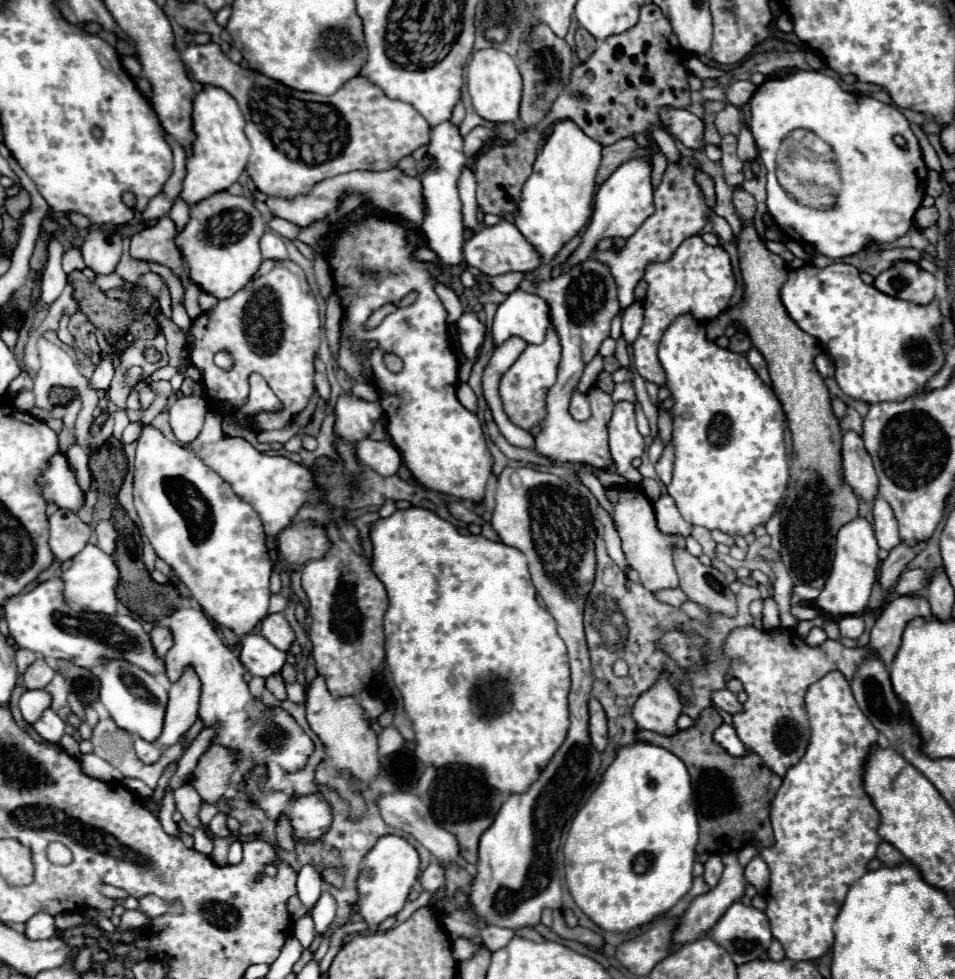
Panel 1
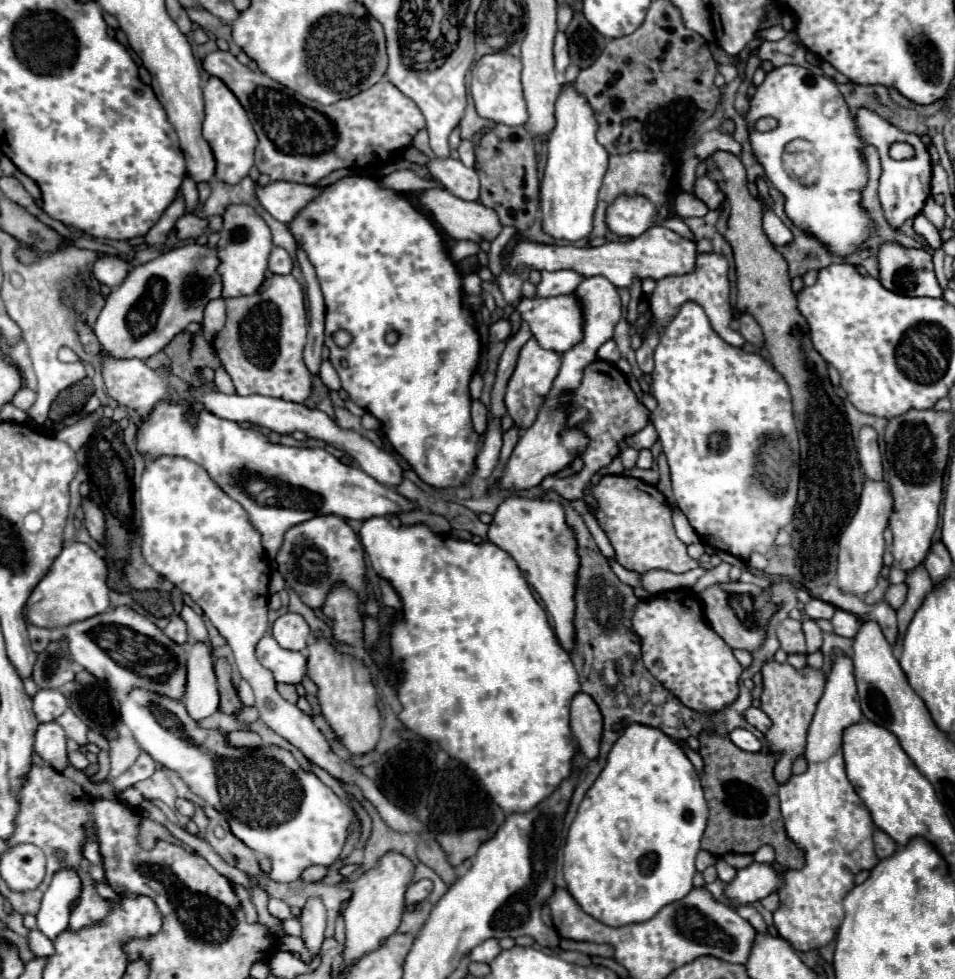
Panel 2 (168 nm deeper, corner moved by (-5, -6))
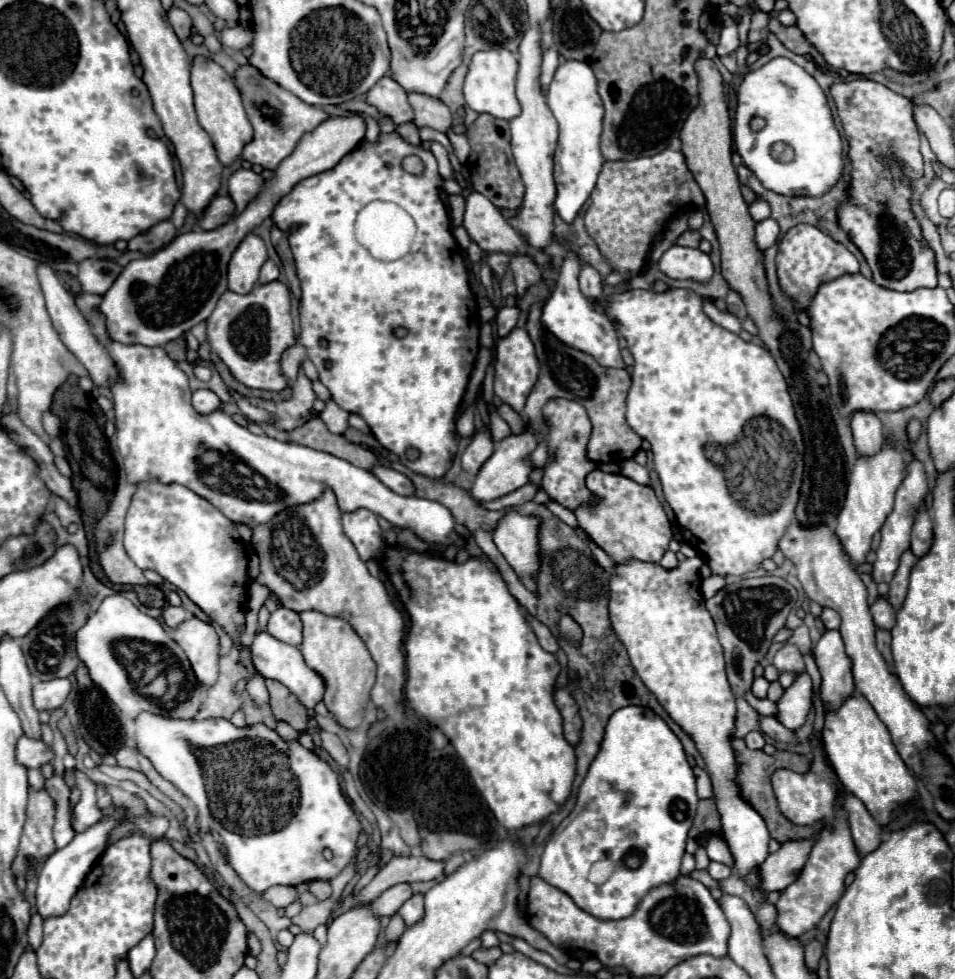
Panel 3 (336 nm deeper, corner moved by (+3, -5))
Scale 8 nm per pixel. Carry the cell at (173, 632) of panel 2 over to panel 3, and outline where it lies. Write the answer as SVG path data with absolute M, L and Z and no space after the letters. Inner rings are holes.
M166 606L164 608L164 622L166 622L166 626L170 628L170 630L174 630L176 626L180 626L182 622L184 622L184 618L186 618L186 610L180 606L180 608L176 608L176 606Z

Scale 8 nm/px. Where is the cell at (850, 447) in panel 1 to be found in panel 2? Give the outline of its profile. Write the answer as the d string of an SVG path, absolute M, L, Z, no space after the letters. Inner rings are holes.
M872 427L860 429L860 445L858 445L860 465L870 479L882 479L882 455L878 447L878 433Z

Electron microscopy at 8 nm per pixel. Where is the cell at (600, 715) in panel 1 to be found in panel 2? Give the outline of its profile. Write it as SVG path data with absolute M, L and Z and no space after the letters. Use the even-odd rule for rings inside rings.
M586 693L574 695L570 727L578 751L586 759L596 759L600 749L600 739L602 739L602 713L590 695Z

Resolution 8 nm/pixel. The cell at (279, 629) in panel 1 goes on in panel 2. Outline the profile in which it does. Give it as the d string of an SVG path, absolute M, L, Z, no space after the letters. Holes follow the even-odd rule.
M284 613L274 621L274 639L290 651L304 651L308 645L310 627L298 613Z

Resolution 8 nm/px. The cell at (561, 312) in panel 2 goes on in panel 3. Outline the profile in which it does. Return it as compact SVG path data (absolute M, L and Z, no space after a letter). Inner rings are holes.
M570 252L560 268L560 276L556 282L556 288L552 292L552 296L544 302L542 306L542 324L566 346L572 346L580 352L586 352L590 356L594 356L594 360L598 360L598 364L608 366L608 368L626 368L622 356L620 356L620 346L618 346L618 336L616 330L612 332L612 322L608 320L608 316L600 310L594 310L588 300L584 300L580 288L578 288L578 274L580 274L580 264L576 264L576 260L572 260L572 256L576 256L574 252Z

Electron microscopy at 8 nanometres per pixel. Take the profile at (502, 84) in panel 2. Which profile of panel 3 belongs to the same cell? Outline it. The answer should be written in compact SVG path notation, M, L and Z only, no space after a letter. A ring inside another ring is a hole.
M494 48L486 52L476 52L472 56L466 80L464 80L464 98L466 104L476 110L478 114L486 112L502 120L512 120L520 114L520 104L514 94L514 84L516 84L516 54L512 54L506 48Z

